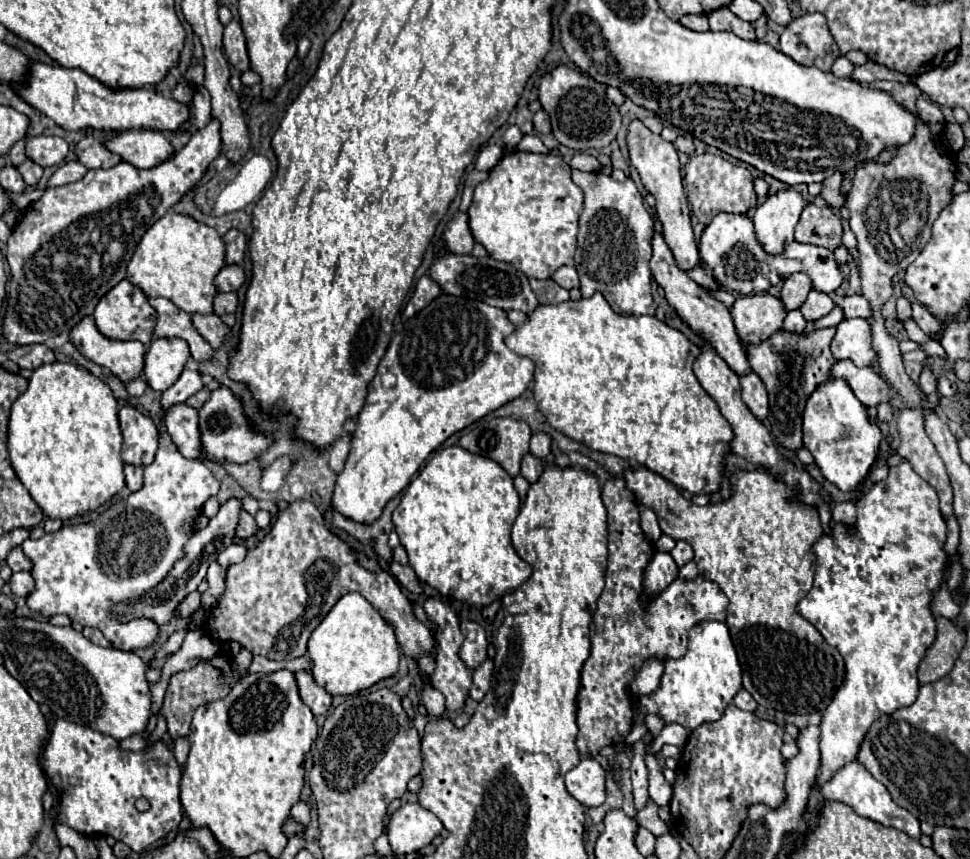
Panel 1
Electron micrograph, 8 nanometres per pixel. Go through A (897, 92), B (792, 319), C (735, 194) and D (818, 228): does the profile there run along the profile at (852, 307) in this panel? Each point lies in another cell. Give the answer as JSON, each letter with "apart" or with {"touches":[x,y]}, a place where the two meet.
{"A":{"touches":[869,304]},"B":"apart","C":"apart","D":"apart"}

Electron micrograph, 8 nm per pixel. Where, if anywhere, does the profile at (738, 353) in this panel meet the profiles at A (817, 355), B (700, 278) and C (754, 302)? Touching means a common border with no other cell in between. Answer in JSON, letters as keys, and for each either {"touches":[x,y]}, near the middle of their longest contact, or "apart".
{"A":{"touches":[747,356]},"B":{"touches":[696,283]},"C":{"touches":[735,326]}}

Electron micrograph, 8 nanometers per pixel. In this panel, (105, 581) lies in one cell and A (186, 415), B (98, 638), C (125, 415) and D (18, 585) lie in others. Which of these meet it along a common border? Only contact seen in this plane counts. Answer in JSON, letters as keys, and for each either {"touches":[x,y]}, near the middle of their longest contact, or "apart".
{"A":{"touches":[177,447]},"B":{"touches":[103,634]},"C":{"touches":[155,452]},"D":{"touches":[34,584]}}

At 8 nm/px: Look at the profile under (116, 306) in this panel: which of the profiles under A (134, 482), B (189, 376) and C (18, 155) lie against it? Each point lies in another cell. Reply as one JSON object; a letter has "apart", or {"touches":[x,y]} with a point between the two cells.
{"A":"apart","B":"apart","C":"apart"}

